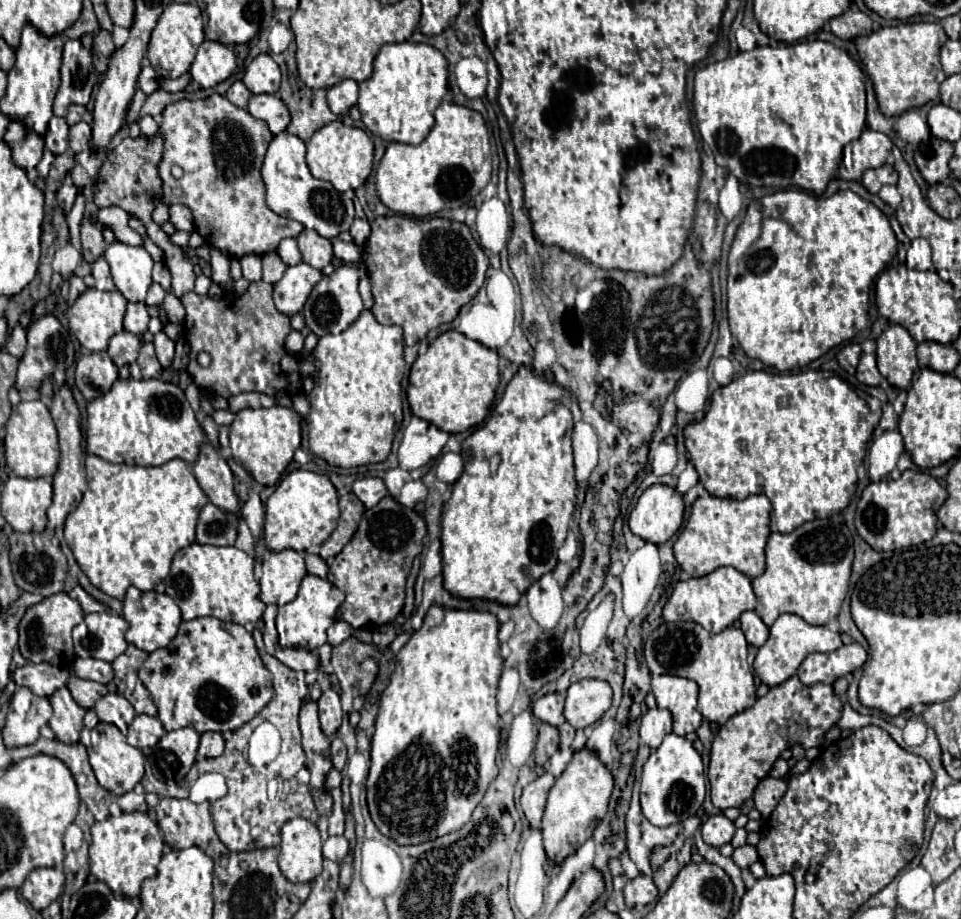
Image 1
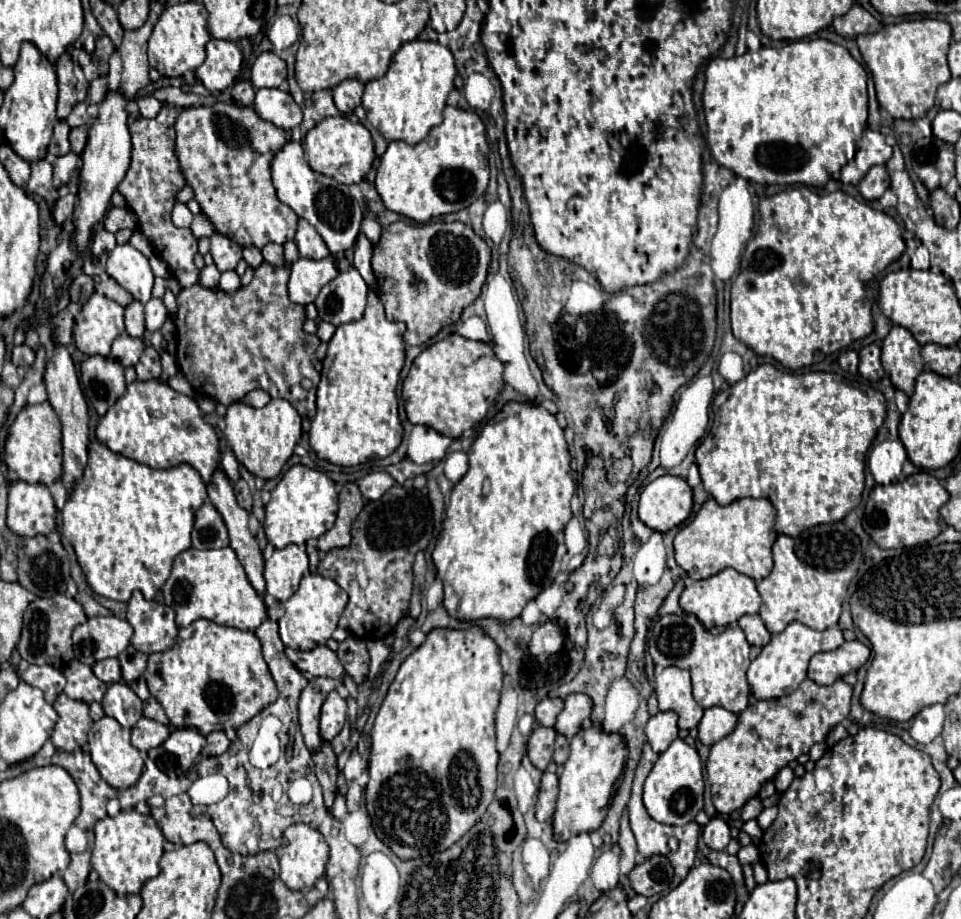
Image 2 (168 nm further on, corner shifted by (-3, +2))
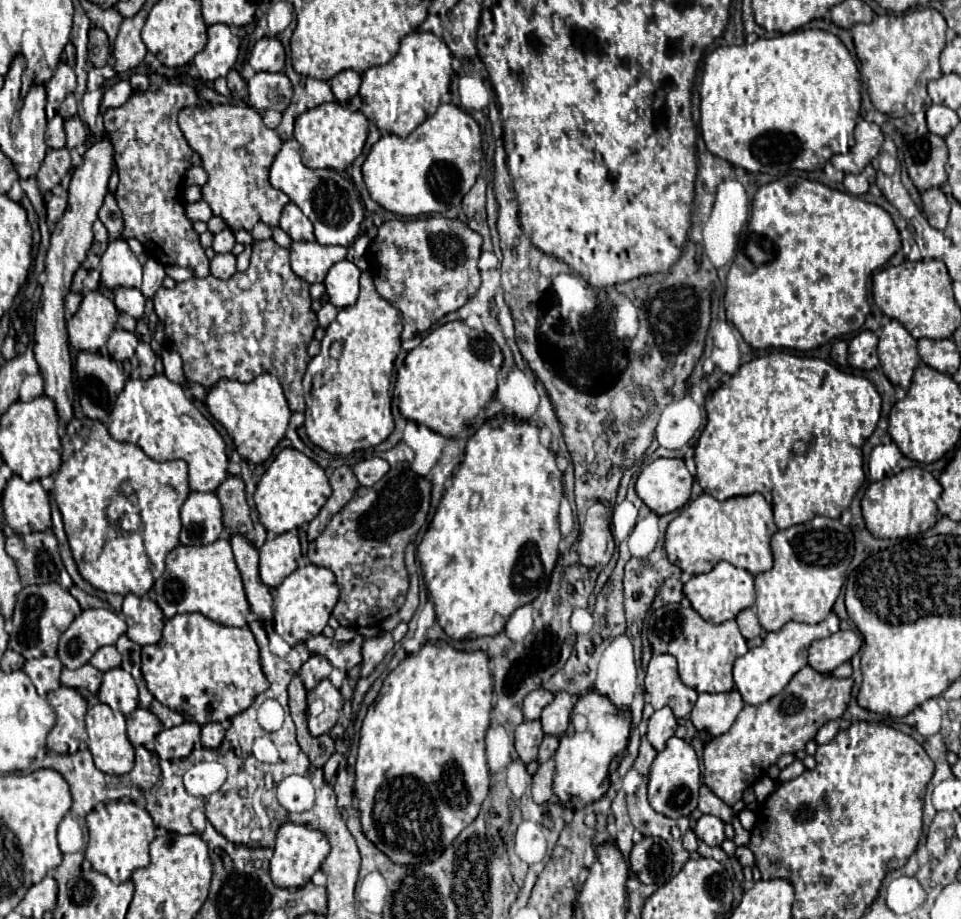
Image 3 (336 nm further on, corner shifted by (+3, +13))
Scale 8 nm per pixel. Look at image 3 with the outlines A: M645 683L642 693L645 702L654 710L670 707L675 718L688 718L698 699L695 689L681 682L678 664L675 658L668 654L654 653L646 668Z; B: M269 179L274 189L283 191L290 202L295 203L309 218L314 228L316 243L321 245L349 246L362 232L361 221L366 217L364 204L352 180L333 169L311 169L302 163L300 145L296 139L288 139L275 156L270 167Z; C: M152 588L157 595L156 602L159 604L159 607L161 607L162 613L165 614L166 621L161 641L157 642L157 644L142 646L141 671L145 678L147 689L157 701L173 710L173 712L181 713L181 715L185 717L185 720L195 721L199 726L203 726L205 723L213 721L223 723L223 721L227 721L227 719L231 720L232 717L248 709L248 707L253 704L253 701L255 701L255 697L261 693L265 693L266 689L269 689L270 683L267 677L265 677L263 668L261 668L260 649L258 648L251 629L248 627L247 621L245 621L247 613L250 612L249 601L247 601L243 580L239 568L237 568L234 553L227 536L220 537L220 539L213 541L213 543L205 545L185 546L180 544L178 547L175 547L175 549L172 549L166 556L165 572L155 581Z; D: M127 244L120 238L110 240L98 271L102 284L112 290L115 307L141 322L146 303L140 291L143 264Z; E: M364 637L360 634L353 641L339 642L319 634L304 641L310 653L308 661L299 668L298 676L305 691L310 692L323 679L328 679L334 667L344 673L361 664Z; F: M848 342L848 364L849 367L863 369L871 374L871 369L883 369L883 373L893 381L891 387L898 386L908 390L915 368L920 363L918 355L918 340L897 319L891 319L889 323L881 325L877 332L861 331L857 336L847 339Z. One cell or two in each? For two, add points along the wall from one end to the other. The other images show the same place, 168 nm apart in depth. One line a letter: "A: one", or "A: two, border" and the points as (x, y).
A: one
B: one
C: two, border (166, 619), (180, 612), (195, 611), (227, 626), (243, 626), (246, 624)
D: two, border (111, 289), (117, 286), (132, 286), (139, 289)
E: two, border (310, 656), (313, 654), (323, 656), (333, 668)
F: two, border (877, 332), (876, 353), (879, 368)

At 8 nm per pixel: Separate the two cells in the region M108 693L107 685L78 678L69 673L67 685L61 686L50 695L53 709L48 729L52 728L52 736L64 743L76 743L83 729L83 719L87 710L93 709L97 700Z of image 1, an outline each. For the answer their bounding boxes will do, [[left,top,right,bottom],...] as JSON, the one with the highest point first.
[[67,673,108,710],[48,685,86,743]]

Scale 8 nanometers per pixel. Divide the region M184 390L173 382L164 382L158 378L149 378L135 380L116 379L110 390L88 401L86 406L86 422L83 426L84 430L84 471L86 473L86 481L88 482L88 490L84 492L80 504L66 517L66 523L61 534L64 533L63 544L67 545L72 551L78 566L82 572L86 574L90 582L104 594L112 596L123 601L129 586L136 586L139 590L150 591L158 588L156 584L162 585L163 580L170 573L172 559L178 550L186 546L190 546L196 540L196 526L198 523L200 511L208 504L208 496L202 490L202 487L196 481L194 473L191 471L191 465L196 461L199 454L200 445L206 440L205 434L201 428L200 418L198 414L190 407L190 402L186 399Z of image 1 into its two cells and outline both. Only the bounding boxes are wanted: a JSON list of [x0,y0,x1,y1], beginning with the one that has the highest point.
[[84,378,206,467],[61,454,208,601]]

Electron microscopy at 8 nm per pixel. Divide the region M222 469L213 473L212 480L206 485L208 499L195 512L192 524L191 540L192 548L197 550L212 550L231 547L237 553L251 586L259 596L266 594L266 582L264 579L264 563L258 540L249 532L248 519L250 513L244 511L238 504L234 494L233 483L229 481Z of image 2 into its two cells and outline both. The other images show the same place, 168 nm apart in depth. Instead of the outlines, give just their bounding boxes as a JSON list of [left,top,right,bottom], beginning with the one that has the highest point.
[[206,469,266,597],[191,499,230,550]]

